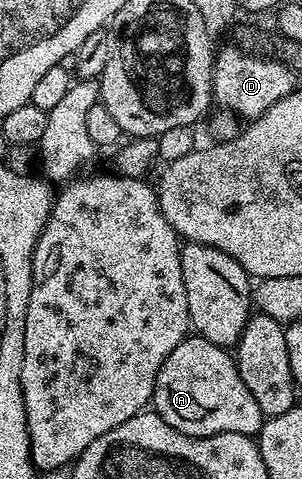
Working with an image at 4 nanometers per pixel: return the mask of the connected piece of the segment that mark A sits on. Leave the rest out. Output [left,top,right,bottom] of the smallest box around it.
[152,336,263,438]

